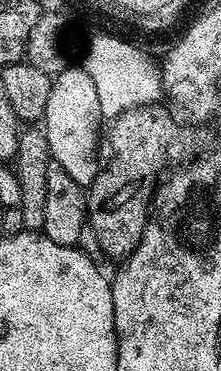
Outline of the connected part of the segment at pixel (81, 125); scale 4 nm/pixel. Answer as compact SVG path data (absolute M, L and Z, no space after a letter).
M69 66L58 73L52 81L50 102L46 102L42 131L52 155L53 164L62 166L78 186L85 190L96 180L102 167L102 156L96 153L96 147L102 144L102 128L100 132L100 107L98 106L98 90L94 90L94 82L83 67Z

